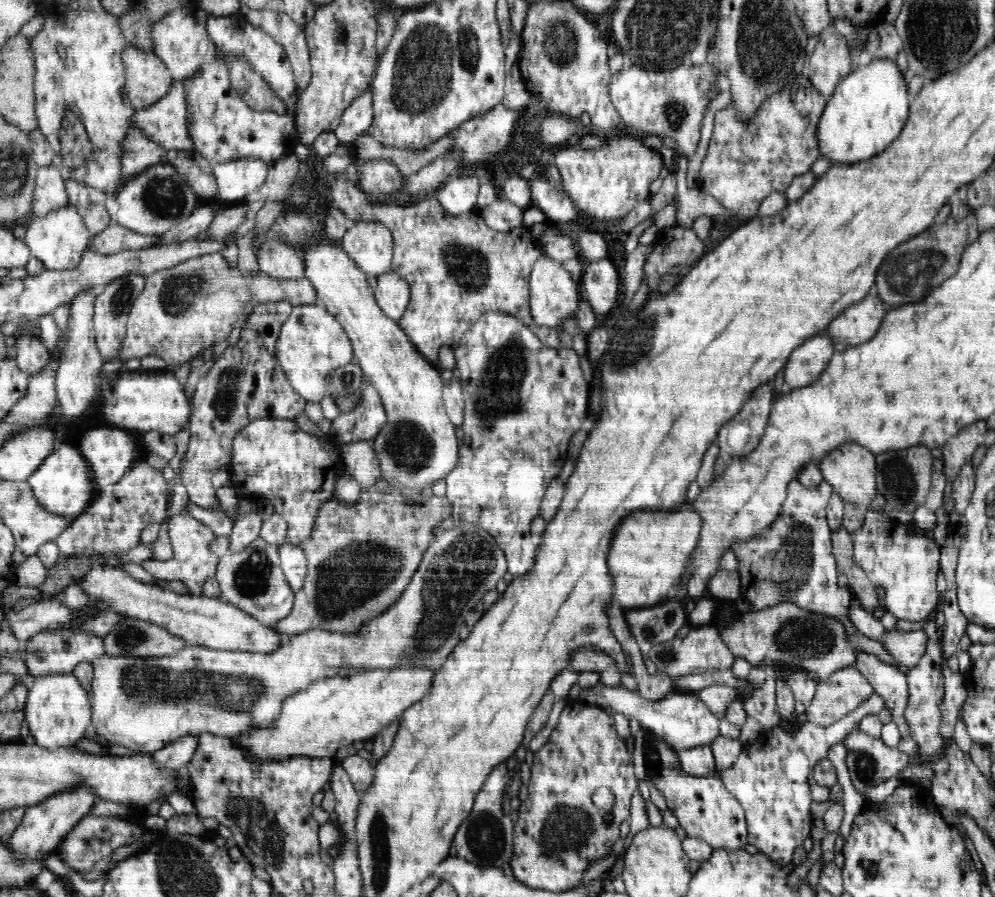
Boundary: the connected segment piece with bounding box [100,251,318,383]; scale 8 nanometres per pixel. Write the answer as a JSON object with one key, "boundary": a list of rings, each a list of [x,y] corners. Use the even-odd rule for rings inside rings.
{"boundary":[[[220,251],[216,254],[204,253],[196,257],[189,257],[186,262],[158,269],[150,276],[145,276],[143,292],[136,298],[128,315],[128,322],[125,325],[124,340],[120,342],[117,355],[106,359],[102,366],[100,382],[111,380],[111,376],[119,370],[124,369],[124,364],[131,358],[144,358],[144,356],[159,356],[166,361],[168,368],[191,362],[204,348],[222,342],[230,330],[234,328],[236,320],[238,324],[247,323],[248,318],[259,307],[260,302],[272,303],[287,301],[296,307],[299,305],[314,305],[318,303],[317,293],[313,290],[312,283],[308,277],[298,280],[284,280],[280,277],[271,276],[270,273],[256,274],[256,276],[242,276],[236,268],[228,270],[226,262]]]}

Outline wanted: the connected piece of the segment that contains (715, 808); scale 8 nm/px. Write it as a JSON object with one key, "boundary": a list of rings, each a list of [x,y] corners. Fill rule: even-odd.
{"boundary":[[[646,731],[644,738],[643,755],[648,774],[645,780],[654,781],[654,786],[666,800],[667,808],[674,812],[687,836],[702,839],[714,849],[745,849],[748,844],[745,810],[739,800],[724,787],[718,771],[704,777],[691,776],[681,767],[677,751],[660,735]]]}

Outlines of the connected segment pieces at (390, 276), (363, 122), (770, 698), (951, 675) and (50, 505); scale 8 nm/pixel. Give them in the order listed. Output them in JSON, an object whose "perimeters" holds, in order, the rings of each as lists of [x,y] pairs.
{"perimeters":[[[[394,271],[377,278],[376,303],[392,319],[399,319],[410,304],[410,289],[406,280]]],[[[366,88],[364,94],[360,94],[356,100],[352,100],[348,108],[344,110],[339,125],[334,133],[339,144],[353,144],[357,136],[368,130],[373,121],[373,96],[371,89]]],[[[768,674],[767,681],[751,697],[742,700],[746,713],[762,728],[774,727],[781,720],[776,704],[776,675]]],[[[948,659],[942,660],[942,671],[945,685],[944,702],[940,706],[940,713],[942,713],[940,736],[943,740],[943,749],[947,749],[953,740],[955,725],[959,720],[959,713],[966,701],[968,691],[966,691],[965,674],[951,672]]],[[[58,444],[25,482],[44,510],[69,519],[80,516],[96,498],[92,495],[92,483],[88,482],[88,467],[80,460],[80,452],[70,444]]]]}

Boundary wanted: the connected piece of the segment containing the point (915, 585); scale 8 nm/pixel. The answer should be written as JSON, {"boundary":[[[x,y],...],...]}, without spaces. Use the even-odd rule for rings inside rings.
{"boundary":[[[867,510],[863,526],[852,534],[854,560],[864,570],[865,578],[885,590],[885,607],[900,620],[920,622],[938,602],[936,575],[940,568],[940,547],[927,529],[902,524]],[[918,531],[918,534],[913,534]],[[924,531],[924,534],[919,534]]]}

